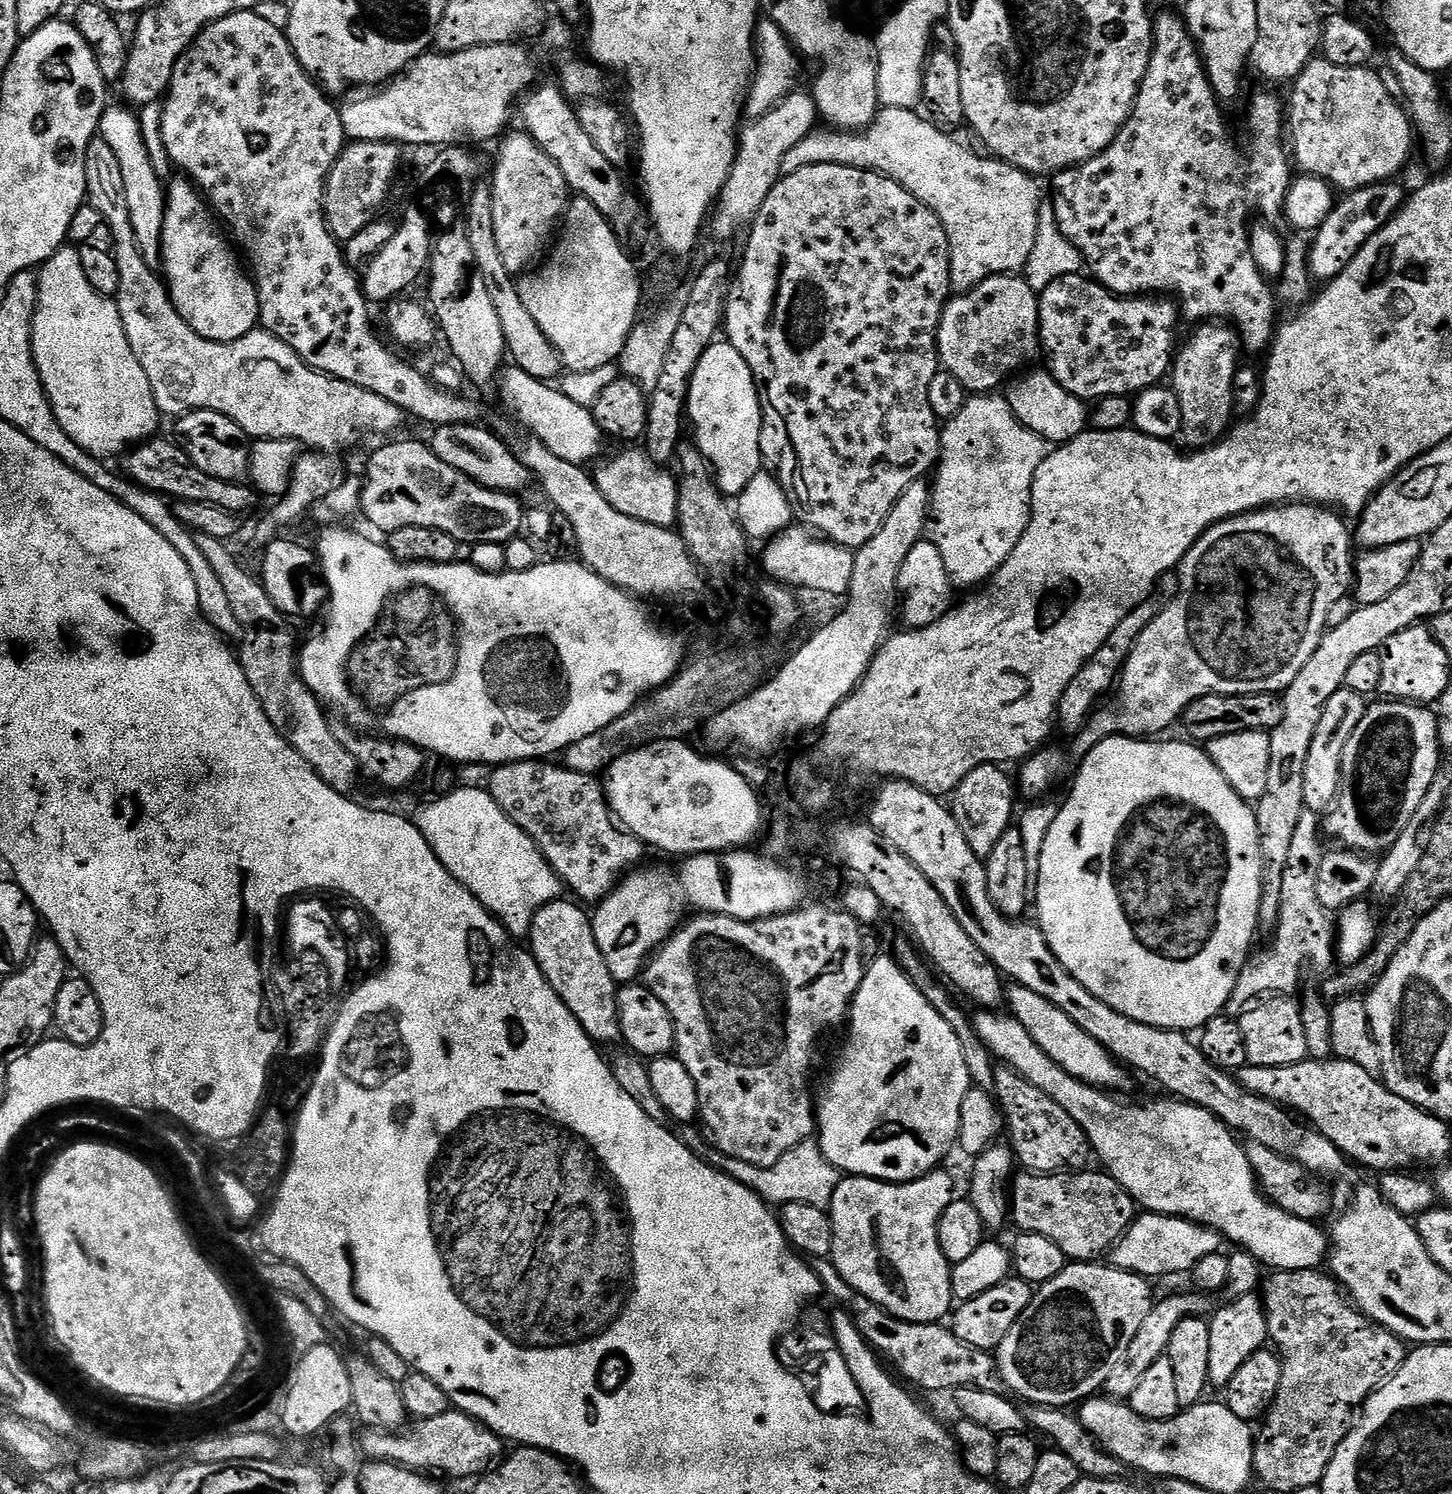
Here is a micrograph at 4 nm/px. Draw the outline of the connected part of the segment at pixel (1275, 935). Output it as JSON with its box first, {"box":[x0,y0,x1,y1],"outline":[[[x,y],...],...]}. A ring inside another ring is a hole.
{"box":[1224,808,1336,1019],"outline":[[[1304,808],[1299,815],[1298,827],[1291,838],[1289,858],[1286,861],[1285,873],[1282,874],[1279,918],[1270,938],[1270,948],[1253,953],[1239,972],[1238,982],[1231,991],[1224,1011],[1230,1018],[1237,1019],[1257,998],[1269,995],[1295,995],[1304,974],[1304,967],[1326,970],[1332,964],[1335,965],[1336,924],[1328,915],[1327,909],[1318,902],[1318,873],[1325,854],[1318,834],[1320,835],[1319,813]]]}

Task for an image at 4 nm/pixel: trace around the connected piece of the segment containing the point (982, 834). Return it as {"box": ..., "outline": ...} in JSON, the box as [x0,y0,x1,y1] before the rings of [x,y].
{"box":[950,764,1018,858],"outline":[[[998,764],[978,766],[970,770],[966,778],[962,778],[951,797],[953,800],[952,804],[950,803],[950,811],[958,822],[958,830],[962,830],[962,838],[970,842],[970,850],[974,850],[974,854],[981,858],[986,858],[990,850],[994,850],[994,845],[1002,839],[1002,834],[1006,834],[1006,830],[1014,824],[1018,788],[1013,777],[1011,780],[1004,772],[1007,771]]]}

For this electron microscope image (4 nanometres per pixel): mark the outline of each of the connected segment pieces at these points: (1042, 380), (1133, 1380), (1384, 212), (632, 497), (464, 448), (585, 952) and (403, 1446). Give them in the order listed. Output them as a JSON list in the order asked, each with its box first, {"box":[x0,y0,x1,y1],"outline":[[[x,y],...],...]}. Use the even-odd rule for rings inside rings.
[{"box":[1004,370,1090,446],"outline":[[[1046,370],[1025,371],[1013,377],[1004,388],[1004,397],[1013,414],[1032,433],[1038,434],[1054,446],[1064,444],[1087,429],[1090,412],[1085,401],[1063,390]]]},{"box":[1103,1290,1213,1401],"outline":[[[1189,1290],[1189,1292],[1180,1292],[1177,1296],[1168,1296],[1165,1300],[1157,1299],[1153,1303],[1150,1314],[1146,1314],[1142,1326],[1138,1330],[1138,1334],[1134,1334],[1134,1339],[1130,1342],[1130,1346],[1126,1346],[1126,1351],[1122,1354],[1122,1358],[1118,1358],[1114,1370],[1110,1370],[1110,1378],[1106,1378],[1103,1391],[1109,1397],[1117,1400],[1127,1401],[1134,1394],[1134,1390],[1138,1387],[1139,1380],[1146,1374],[1146,1370],[1150,1370],[1150,1366],[1154,1366],[1154,1362],[1158,1362],[1158,1358],[1162,1358],[1168,1351],[1170,1346],[1170,1338],[1174,1335],[1174,1330],[1178,1327],[1178,1322],[1182,1322],[1191,1316],[1207,1317],[1213,1311],[1213,1297],[1203,1292]]]},{"box":[1308,182,1406,282],"outline":[[[1385,182],[1359,188],[1340,199],[1335,201],[1326,222],[1322,222],[1322,226],[1317,228],[1311,237],[1313,240],[1308,248],[1308,270],[1316,282],[1327,282],[1342,274],[1344,267],[1351,262],[1354,254],[1358,254],[1358,250],[1362,250],[1364,243],[1375,232],[1382,230],[1382,226],[1386,226],[1386,222],[1390,222],[1400,211],[1406,192],[1403,192],[1396,182]]]},{"box":[594,446,680,528],"outline":[[[636,446],[629,448],[632,448],[629,452],[620,452],[609,460],[601,459],[595,465],[594,479],[598,490],[602,490],[602,498],[606,498],[618,514],[626,514],[626,518],[638,518],[638,522],[650,522],[650,526],[672,528],[678,514],[680,485],[677,477],[648,457],[647,451],[636,449]]]},{"box":[430,424,530,494],"outline":[[[442,424],[435,429],[436,432],[430,439],[430,447],[446,466],[454,466],[462,474],[466,474],[483,488],[521,494],[530,484],[530,474],[522,462],[511,452],[499,435],[487,432],[484,426],[475,424]]]},{"box":[526,899,619,1041],"outline":[[[554,899],[534,914],[534,922],[526,937],[527,947],[538,962],[544,980],[550,982],[554,994],[562,998],[591,1040],[619,1041],[618,981],[610,974],[610,966],[606,966],[606,958],[602,958],[602,950],[598,950],[591,915],[587,911],[584,913],[579,903],[564,899]]]},{"box":[362,1410,506,1478],"outline":[[[450,1410],[446,1414],[438,1414],[438,1418],[417,1420],[411,1426],[383,1434],[376,1430],[365,1431],[364,1444],[362,1442],[363,1455],[368,1455],[369,1461],[385,1460],[387,1464],[397,1464],[412,1472],[445,1472],[448,1476],[479,1478],[506,1452],[505,1441],[498,1433],[465,1412]]]}]

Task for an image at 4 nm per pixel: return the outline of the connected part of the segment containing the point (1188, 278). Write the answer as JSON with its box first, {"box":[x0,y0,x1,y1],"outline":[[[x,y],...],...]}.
{"box":[1050,10,1294,353],"outline":[[[1164,10],[1152,22],[1152,57],[1150,66],[1146,72],[1146,78],[1136,95],[1136,101],[1128,120],[1118,130],[1114,142],[1106,146],[1094,158],[1090,158],[1084,164],[1074,168],[1065,168],[1051,177],[1052,196],[1050,203],[1054,206],[1054,214],[1060,232],[1068,239],[1083,256],[1083,263],[1087,271],[1097,282],[1109,292],[1117,296],[1140,298],[1145,294],[1171,294],[1178,301],[1179,311],[1191,322],[1208,322],[1215,318],[1220,322],[1227,322],[1240,338],[1243,351],[1263,353],[1271,345],[1273,335],[1278,327],[1276,320],[1276,296],[1272,293],[1269,281],[1266,279],[1260,267],[1252,257],[1252,241],[1249,229],[1244,229],[1244,223],[1248,220],[1248,211],[1257,208],[1264,216],[1279,217],[1284,211],[1284,193],[1287,192],[1294,179],[1294,168],[1290,163],[1289,153],[1280,145],[1280,135],[1286,132],[1286,108],[1272,92],[1260,92],[1248,104],[1248,156],[1240,153],[1234,137],[1228,133],[1224,120],[1220,117],[1221,105],[1218,103],[1216,91],[1212,89],[1212,83],[1208,81],[1208,71],[1204,69],[1204,58],[1200,55],[1200,49],[1196,47],[1195,40],[1188,35],[1188,25],[1175,11]]]}

